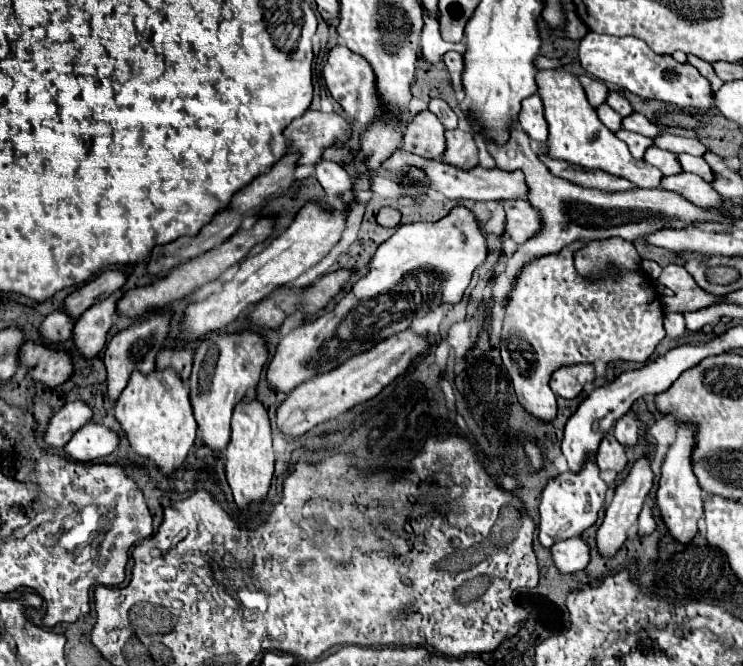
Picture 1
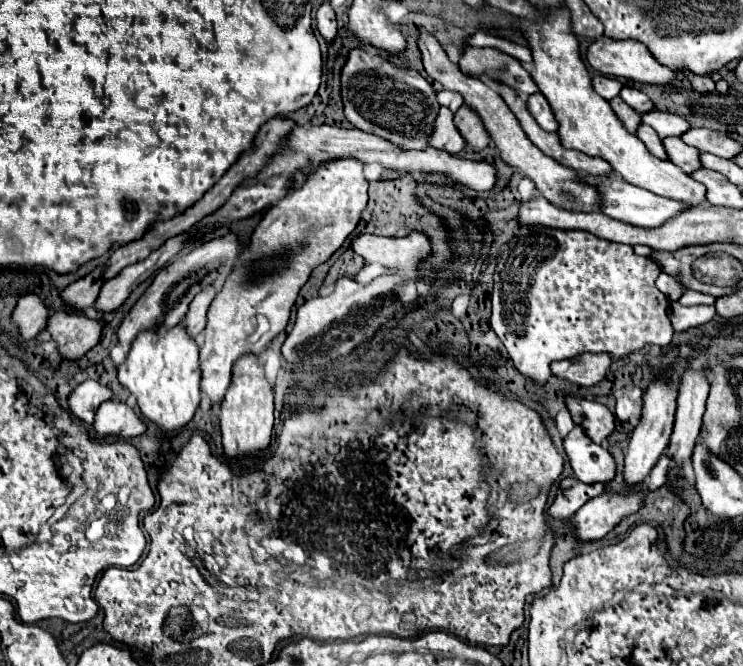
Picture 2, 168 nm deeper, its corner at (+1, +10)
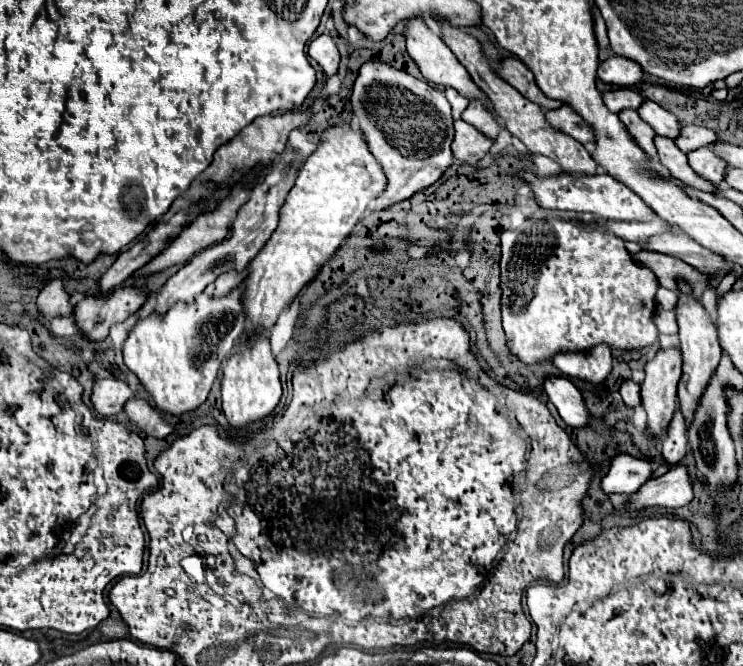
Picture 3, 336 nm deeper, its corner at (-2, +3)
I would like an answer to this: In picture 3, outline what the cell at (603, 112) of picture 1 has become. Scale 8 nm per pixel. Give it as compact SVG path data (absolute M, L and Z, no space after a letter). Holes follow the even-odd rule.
M631 110L619 112L619 118L621 118L621 122L627 126L629 134L637 140L637 144L639 144L651 158L657 158L657 150L655 150L655 144L653 144L655 132L651 130L651 126L649 126L647 122L643 122L637 112L631 112Z

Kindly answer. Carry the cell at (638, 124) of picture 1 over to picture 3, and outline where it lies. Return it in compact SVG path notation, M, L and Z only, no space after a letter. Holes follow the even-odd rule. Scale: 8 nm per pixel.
M689 124L689 126L681 126L681 132L679 136L675 138L675 144L681 152L691 152L695 148L701 148L701 146L707 146L707 144L713 144L717 142L719 136L705 128L705 126L695 126L695 124Z

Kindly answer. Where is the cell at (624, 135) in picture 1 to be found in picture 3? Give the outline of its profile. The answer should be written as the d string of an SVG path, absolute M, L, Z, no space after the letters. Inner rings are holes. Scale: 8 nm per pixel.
M655 136L655 146L659 152L659 162L683 184L691 184L691 188L699 188L703 192L713 192L715 186L701 178L695 176L695 172L691 170L691 166L687 164L687 156L673 144L673 140L667 140L665 136Z

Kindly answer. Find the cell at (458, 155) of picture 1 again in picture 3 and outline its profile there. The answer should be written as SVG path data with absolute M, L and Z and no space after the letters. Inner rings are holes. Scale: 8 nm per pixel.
M471 100L469 106L465 108L463 116L461 116L465 122L469 122L471 126L479 128L479 132L483 132L487 138L495 140L497 134L501 132L501 124L493 118L493 114L487 112L487 108L479 102L479 100Z

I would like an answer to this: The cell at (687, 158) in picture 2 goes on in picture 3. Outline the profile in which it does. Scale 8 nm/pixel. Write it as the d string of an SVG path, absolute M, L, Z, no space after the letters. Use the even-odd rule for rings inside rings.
M699 148L695 152L689 152L687 154L687 160L691 164L691 168L705 180L713 182L713 184L719 184L719 186L725 186L723 184L723 178L725 178L725 168L727 168L727 162L721 160L719 156L715 156L709 148Z

